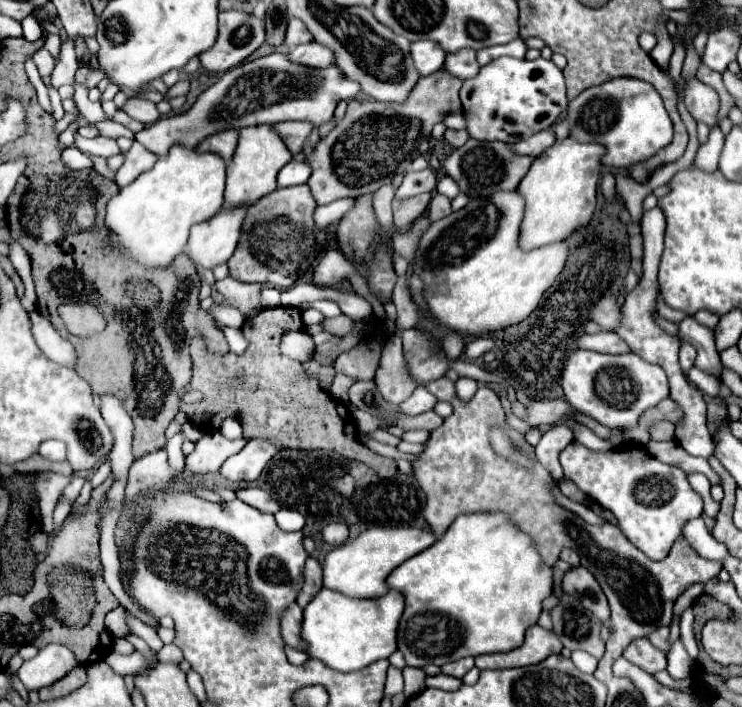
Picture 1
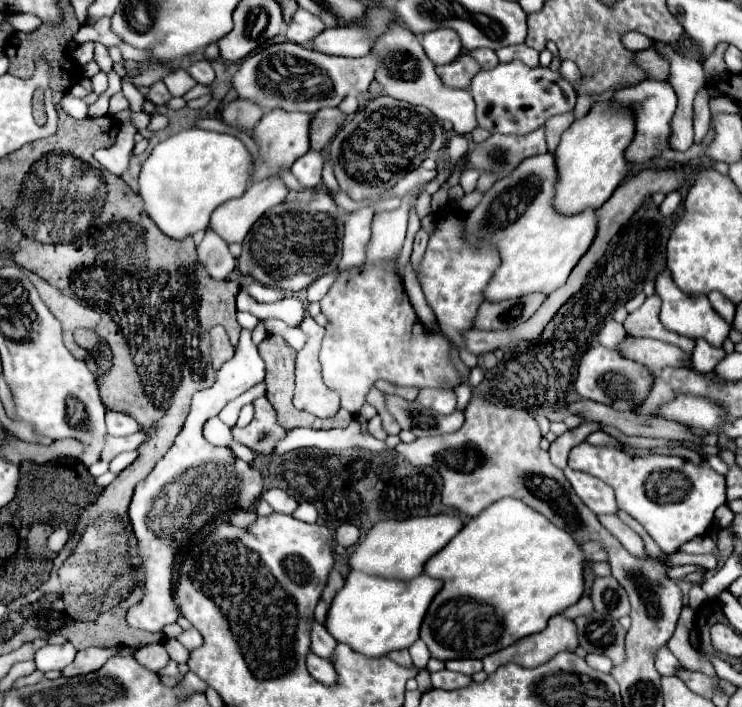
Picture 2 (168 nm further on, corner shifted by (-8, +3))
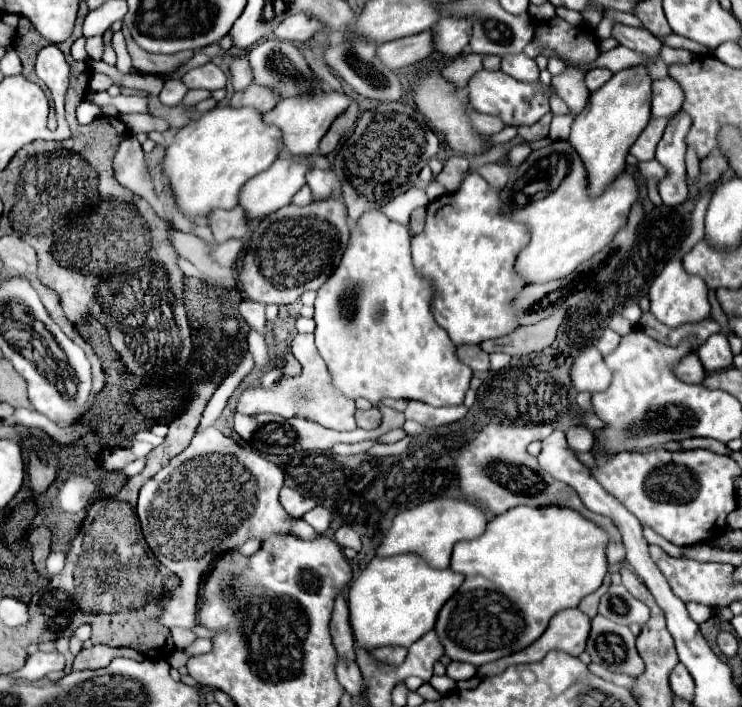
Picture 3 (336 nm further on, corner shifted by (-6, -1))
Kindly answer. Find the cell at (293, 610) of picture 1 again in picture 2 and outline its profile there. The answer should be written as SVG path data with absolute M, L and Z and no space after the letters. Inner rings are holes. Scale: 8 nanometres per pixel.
M313 620L313 626L311 626L311 652L315 652L317 656L329 660L335 644L337 642L331 640L331 634L317 620Z

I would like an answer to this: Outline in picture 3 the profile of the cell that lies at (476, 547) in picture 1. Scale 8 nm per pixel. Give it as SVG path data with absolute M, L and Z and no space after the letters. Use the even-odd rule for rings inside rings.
M517 506L505 514L495 516L483 536L461 542L453 548L451 568L465 574L465 582L455 592L455 596L445 602L435 624L445 654L451 660L469 662L479 668L487 662L531 646L545 632L549 620L557 612L579 606L587 594L595 592L603 584L607 574L607 544L609 534L573 508Z

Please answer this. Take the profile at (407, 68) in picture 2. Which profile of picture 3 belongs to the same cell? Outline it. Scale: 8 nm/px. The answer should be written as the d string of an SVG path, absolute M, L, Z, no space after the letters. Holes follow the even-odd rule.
M471 112L471 120L473 120L473 126L483 132L483 136L491 136L491 134L497 134L503 130L505 124L501 124L501 120L497 116L489 116L489 114L481 114L481 112Z

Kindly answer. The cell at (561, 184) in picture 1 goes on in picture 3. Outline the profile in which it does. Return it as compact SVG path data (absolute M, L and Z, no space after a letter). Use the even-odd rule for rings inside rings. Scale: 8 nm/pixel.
M645 66L615 72L609 82L591 92L585 110L575 116L569 142L585 160L589 172L589 194L601 194L625 170L625 158L637 136L651 118L651 76Z

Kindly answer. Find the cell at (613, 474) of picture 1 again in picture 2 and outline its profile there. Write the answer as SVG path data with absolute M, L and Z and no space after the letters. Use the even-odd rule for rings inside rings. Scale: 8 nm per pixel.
M583 442L575 446L569 452L569 466L579 472L587 472L605 484L609 484L615 490L617 506L631 514L657 542L657 546L665 554L673 554L683 546L685 542L693 540L695 536L703 536L709 526L713 524L713 512L717 506L725 504L725 476L717 474L709 464L703 462L703 466L695 466L685 458L679 456L643 456L643 458L629 458L625 452L615 448L603 448L603 446L591 446L589 442Z

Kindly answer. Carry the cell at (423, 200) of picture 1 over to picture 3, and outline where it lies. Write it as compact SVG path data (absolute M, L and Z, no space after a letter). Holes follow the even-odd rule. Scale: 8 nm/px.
M417 208L417 210L413 210L413 214L411 214L411 222L409 222L409 228L413 230L413 234L421 232L421 230L423 230L423 224L425 224L425 208Z

